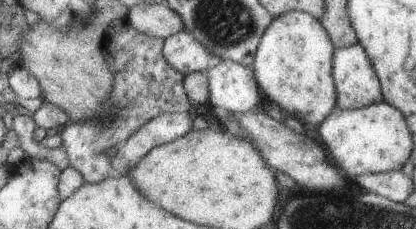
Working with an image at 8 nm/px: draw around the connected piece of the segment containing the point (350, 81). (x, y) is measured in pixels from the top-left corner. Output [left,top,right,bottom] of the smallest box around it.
[332,43,383,109]

